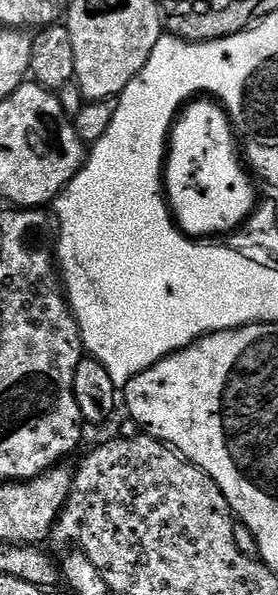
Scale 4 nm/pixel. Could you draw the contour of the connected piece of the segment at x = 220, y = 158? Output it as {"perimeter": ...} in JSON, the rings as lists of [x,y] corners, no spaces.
{"perimeter":[[[198,125],[198,173],[206,173],[206,181],[202,181],[198,173],[190,173],[190,177],[178,173],[178,177],[170,177],[172,204],[185,221],[192,239],[206,239],[216,231],[234,231],[237,235],[255,210],[258,198],[236,151],[235,130],[226,125]]]}

